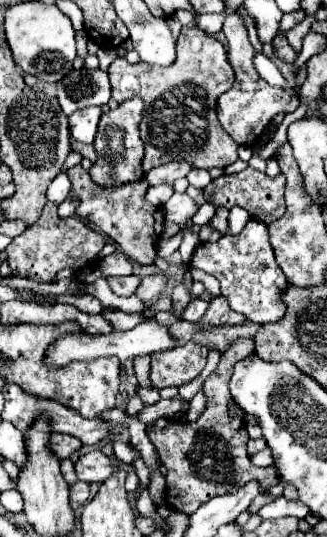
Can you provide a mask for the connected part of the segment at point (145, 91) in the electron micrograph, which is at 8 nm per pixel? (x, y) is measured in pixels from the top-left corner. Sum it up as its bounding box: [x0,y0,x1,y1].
[108,27,238,173]

